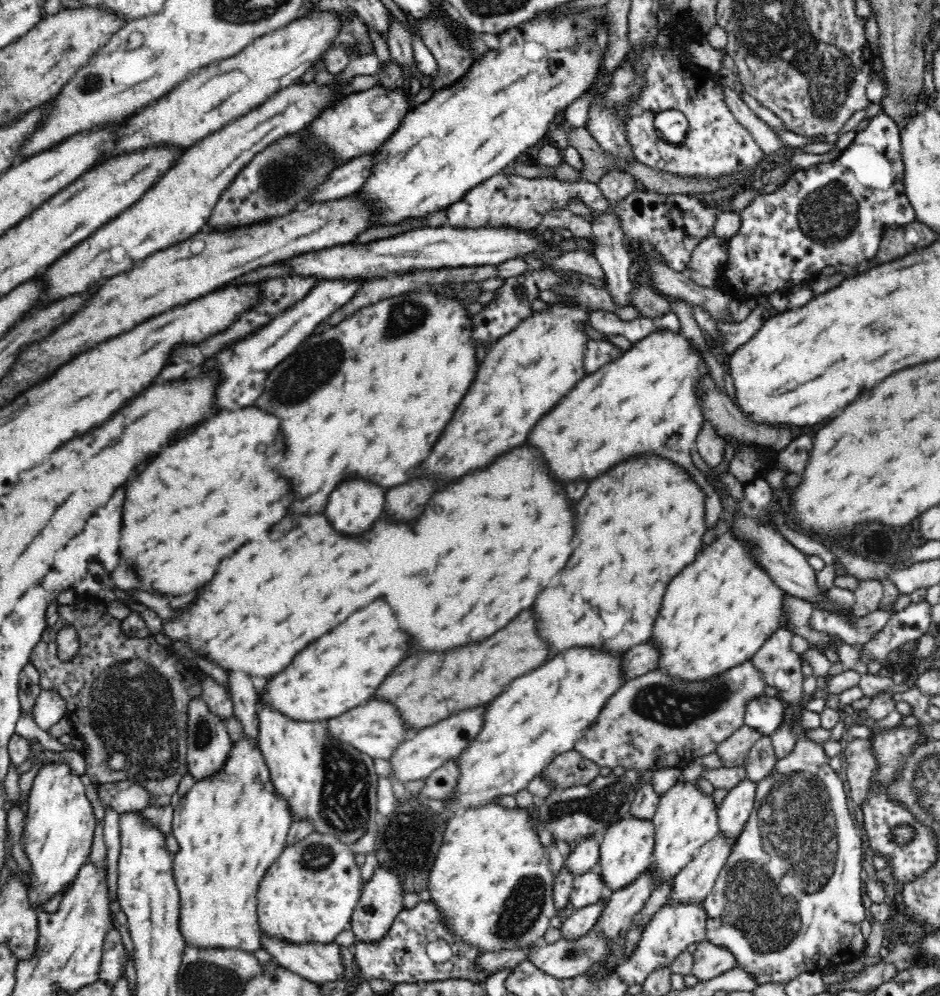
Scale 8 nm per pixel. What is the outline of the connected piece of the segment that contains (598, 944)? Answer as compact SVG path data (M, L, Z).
M594 926L588 930L586 936L580 936L578 940L566 940L562 936L552 944L544 943L540 944L540 946L532 947L529 950L527 959L542 972L551 974L554 978L562 980L591 972L610 953L609 940L605 938L603 932L599 932Z

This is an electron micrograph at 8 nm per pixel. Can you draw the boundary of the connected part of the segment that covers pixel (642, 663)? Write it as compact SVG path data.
M648 640L636 644L623 654L621 669L625 672L625 682L657 668L660 656L653 642L654 640Z

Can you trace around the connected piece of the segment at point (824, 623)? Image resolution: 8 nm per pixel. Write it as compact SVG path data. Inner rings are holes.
M816 609L810 616L810 622L808 623L813 629L826 631L840 638L846 644L862 646L886 626L890 617L891 614L888 611L878 609L869 615L852 621L844 619L838 613L832 613L826 611L826 609Z

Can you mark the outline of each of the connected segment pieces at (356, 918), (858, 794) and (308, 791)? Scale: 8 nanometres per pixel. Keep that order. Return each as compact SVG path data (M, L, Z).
M378 868L373 873L371 879L365 884L363 891L358 898L358 904L350 918L350 927L355 935L355 940L362 942L380 942L386 934L394 918L404 908L402 900L404 892L399 880L396 880L396 874L392 874L386 868Z
M872 737L864 740L853 739L844 748L844 760L846 763L846 780L850 786L850 800L860 808L863 802L868 800L870 784L874 769L877 769L878 761L874 757Z
M261 698L258 700L259 740L258 746L270 771L270 781L274 789L286 799L293 818L309 820L313 832L333 834L343 844L353 845L366 832L376 827L378 778L373 759L356 751L354 747L328 732L328 721L316 723L296 722L274 711Z

